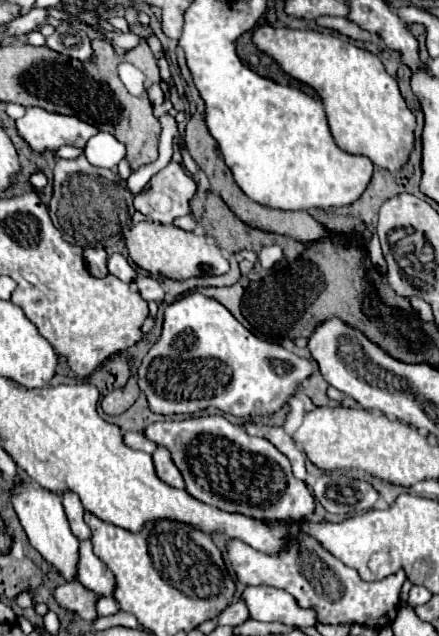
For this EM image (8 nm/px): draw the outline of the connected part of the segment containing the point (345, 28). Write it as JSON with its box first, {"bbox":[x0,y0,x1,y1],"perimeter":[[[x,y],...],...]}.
{"bbox":[316,16,370,42],"perimeter":[[[320,16],[320,18],[316,20],[316,24],[322,26],[322,28],[336,30],[336,32],[340,32],[340,34],[352,38],[352,40],[362,40],[362,42],[370,40],[370,32],[362,30],[360,26],[356,26],[356,24],[354,24],[352,20],[348,20],[348,18],[338,18],[338,16]]]}

